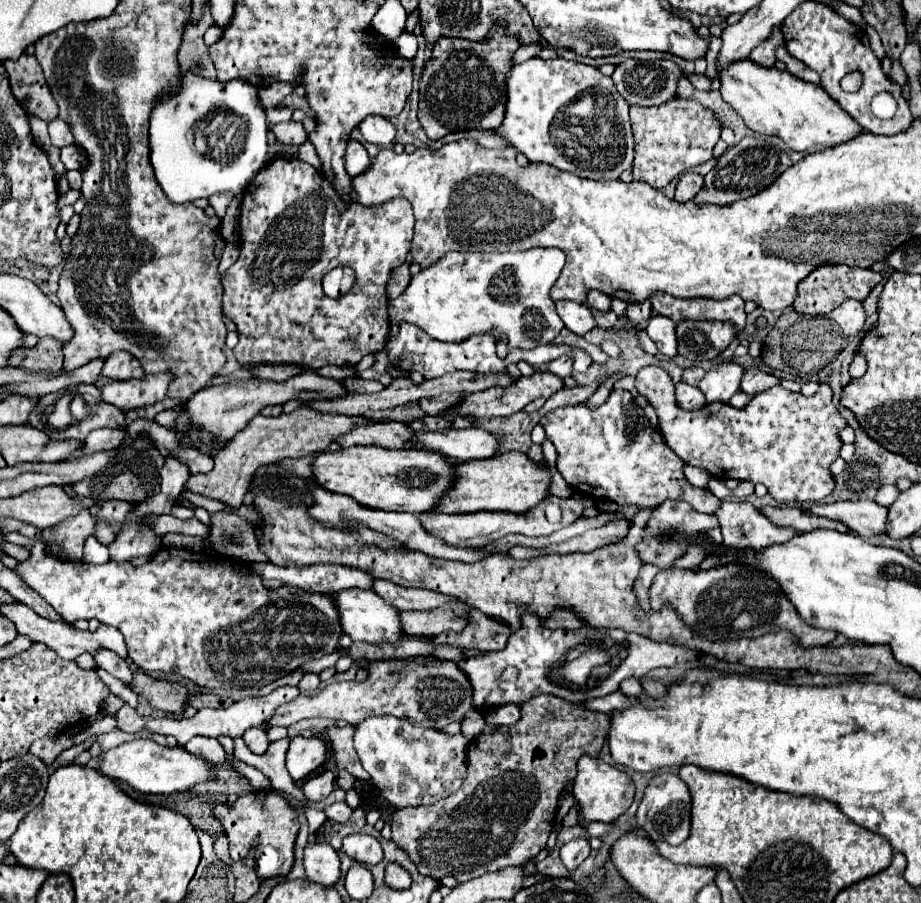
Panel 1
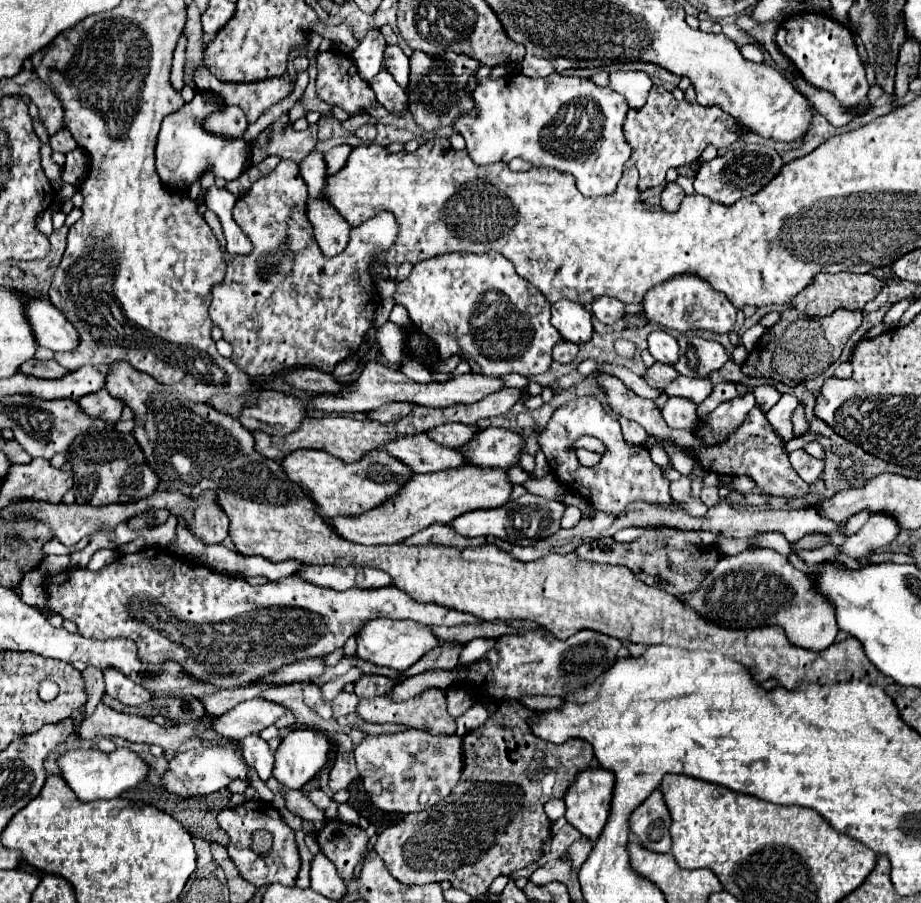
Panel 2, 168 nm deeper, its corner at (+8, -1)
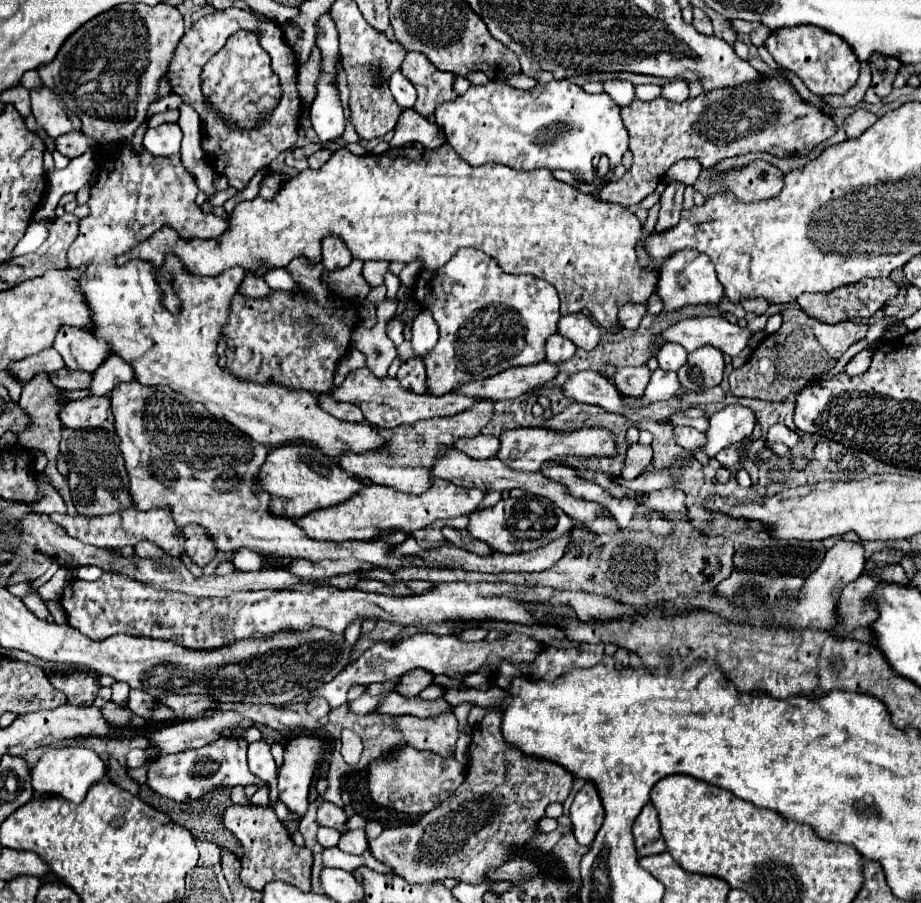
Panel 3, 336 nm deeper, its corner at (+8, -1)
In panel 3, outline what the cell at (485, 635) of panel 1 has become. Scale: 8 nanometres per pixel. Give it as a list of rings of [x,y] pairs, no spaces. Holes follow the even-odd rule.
[[[417,668],[417,670],[407,672],[407,674],[401,678],[401,684],[399,684],[397,690],[399,690],[403,696],[419,696],[419,692],[425,690],[429,684],[433,684],[433,674]]]

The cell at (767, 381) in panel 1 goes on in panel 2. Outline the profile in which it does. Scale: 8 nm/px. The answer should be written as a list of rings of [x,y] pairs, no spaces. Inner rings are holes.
[[[721,382],[713,388],[713,392],[707,396],[707,400],[701,402],[701,406],[697,406],[697,414],[703,418],[707,416],[709,412],[713,412],[721,402],[727,402],[735,396],[741,396],[745,394],[745,386],[739,386],[739,384],[731,384],[731,382]]]

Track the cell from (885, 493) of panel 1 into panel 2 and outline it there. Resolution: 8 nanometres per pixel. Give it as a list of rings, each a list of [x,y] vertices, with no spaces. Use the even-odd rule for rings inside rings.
[[[863,510],[851,518],[846,523],[846,526],[843,528],[843,533],[847,536],[851,536],[855,534],[858,530],[860,530],[863,525],[867,522],[869,519],[870,514],[867,512],[867,510]]]

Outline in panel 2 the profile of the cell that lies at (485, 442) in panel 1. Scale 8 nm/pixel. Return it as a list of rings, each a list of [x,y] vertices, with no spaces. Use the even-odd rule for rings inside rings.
[[[485,428],[459,452],[477,466],[511,468],[519,464],[523,448],[525,440],[521,434],[505,428]]]

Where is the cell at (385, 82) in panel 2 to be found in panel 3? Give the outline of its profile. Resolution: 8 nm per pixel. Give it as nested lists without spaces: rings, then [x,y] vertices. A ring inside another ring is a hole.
[[[405,108],[395,126],[391,148],[401,148],[407,142],[421,142],[425,148],[437,148],[445,142],[445,136],[437,124],[425,120],[413,108]]]

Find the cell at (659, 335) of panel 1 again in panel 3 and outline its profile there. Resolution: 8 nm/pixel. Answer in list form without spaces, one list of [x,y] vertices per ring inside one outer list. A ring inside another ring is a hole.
[[[665,342],[665,344],[659,346],[655,358],[659,360],[659,368],[663,368],[663,370],[679,370],[681,364],[685,364],[685,360],[687,360],[687,350],[677,346],[677,344]]]

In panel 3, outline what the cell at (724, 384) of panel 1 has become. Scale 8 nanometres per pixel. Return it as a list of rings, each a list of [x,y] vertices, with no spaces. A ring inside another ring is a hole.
[[[655,370],[651,376],[649,386],[645,388],[643,394],[643,404],[657,402],[657,400],[669,400],[679,396],[683,390],[681,382],[677,380],[677,372],[665,372],[665,370]]]

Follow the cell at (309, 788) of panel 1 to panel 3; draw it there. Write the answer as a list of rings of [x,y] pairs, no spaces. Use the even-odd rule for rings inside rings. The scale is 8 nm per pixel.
[[[321,802],[319,810],[317,810],[317,822],[319,822],[319,826],[329,826],[329,828],[335,828],[339,832],[345,832],[347,816],[345,816],[345,810],[339,808],[337,804]]]

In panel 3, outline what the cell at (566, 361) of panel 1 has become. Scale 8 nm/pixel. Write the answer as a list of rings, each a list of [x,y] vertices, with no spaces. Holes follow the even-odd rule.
[[[553,334],[549,340],[547,340],[547,362],[551,364],[561,364],[561,362],[567,362],[573,354],[575,354],[577,346],[563,338],[561,334]]]

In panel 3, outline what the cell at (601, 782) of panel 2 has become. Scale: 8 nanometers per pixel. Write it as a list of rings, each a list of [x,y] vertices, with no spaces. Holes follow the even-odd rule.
[[[587,782],[575,794],[571,804],[571,822],[577,842],[589,846],[603,824],[603,804],[593,782]]]

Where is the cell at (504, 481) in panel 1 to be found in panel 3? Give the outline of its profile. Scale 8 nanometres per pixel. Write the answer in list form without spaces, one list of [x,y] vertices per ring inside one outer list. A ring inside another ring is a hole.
[[[433,478],[433,484],[423,494],[399,492],[391,486],[369,484],[359,496],[339,504],[337,508],[321,508],[297,520],[305,534],[315,540],[331,540],[331,542],[347,542],[347,540],[371,540],[389,532],[407,532],[413,534],[419,528],[431,526],[437,520],[447,520],[455,516],[465,516],[475,512],[487,492],[475,488],[463,488],[443,478]]]

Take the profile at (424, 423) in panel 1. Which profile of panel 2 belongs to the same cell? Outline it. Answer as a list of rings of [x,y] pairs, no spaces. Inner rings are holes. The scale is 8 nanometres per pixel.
[[[441,424],[433,430],[429,430],[429,438],[449,446],[449,448],[461,448],[467,444],[467,440],[473,440],[473,436],[479,432],[475,426],[465,426],[465,424]]]

